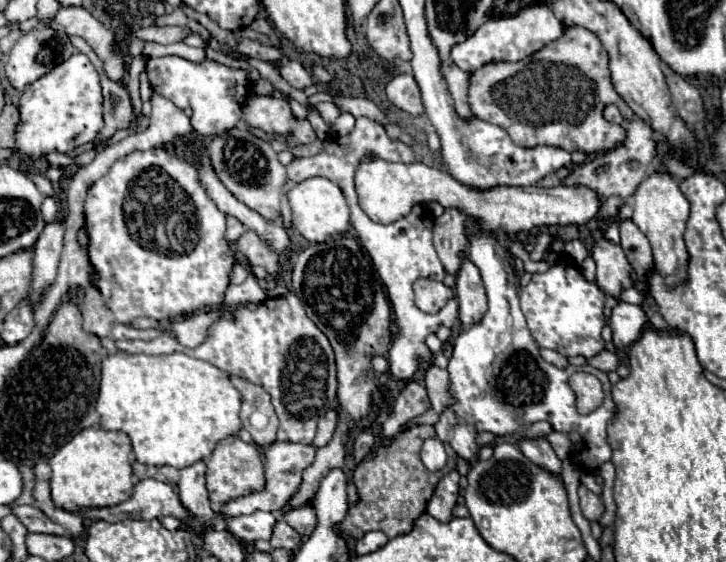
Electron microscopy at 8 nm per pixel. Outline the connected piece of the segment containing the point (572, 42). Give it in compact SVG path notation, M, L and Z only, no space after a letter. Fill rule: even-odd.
M566 27L564 35L560 39L556 39L554 43L536 51L534 55L526 57L526 61L488 63L470 75L468 105L470 105L472 113L478 119L484 119L488 123L502 127L512 137L512 141L520 147L554 145L554 147L562 147L566 151L580 149L584 153L610 151L626 139L626 129L622 125L612 125L602 117L602 109L610 103L614 103L622 111L622 117L626 117L628 121L636 117L630 111L630 107L624 103L624 99L616 93L616 89L610 81L606 49L602 47L600 39L584 27ZM570 121L574 123L572 129L568 127Z

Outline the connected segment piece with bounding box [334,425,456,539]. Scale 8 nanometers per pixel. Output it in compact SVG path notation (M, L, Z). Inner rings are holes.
M416 425L408 427L402 433L396 435L396 439L388 447L378 447L378 453L374 459L364 459L356 471L354 471L354 483L358 489L358 503L350 505L346 517L334 527L344 537L362 539L368 531L384 531L388 539L404 535L414 525L414 519L418 519L426 511L426 503L432 497L432 491L436 483L456 469L456 453L450 445L446 445L448 463L444 469L432 473L426 467L422 467L420 461L420 447L422 447L422 431L424 439L434 437L432 425Z

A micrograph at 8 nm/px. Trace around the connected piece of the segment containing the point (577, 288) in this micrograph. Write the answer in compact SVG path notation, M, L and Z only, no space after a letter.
M562 257L558 265L546 273L534 273L530 283L520 291L522 313L528 321L528 329L540 347L554 349L564 357L592 357L604 349L600 331L604 327L604 301L606 295L592 283L582 279L580 267L572 267L568 257Z

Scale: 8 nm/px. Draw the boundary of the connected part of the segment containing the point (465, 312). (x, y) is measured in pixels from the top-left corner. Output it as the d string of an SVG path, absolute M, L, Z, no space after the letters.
M462 255L462 267L456 279L456 301L460 307L460 321L466 329L480 323L488 311L488 299L480 273L466 255Z

